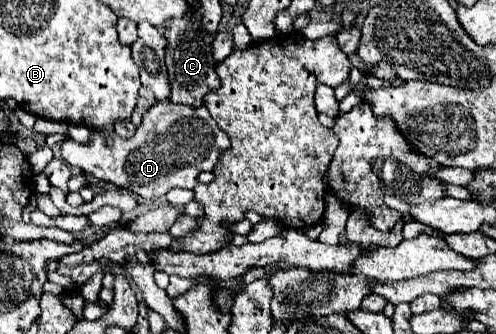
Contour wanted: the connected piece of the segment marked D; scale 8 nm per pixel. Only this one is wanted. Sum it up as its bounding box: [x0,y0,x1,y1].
[61,100,229,200]

